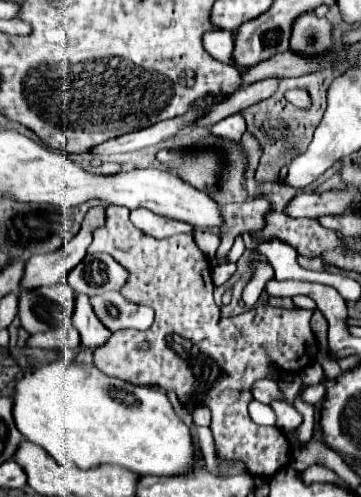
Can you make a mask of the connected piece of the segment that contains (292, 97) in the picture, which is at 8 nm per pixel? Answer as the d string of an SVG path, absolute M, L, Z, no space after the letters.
M291 89L291 91L285 93L285 99L299 109L309 109L311 107L311 97L309 97L307 89Z

